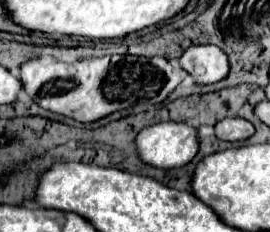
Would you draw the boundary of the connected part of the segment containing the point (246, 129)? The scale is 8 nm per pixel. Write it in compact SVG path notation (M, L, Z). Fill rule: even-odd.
M224 118L216 124L216 136L220 140L238 142L250 138L252 134L254 134L254 126L244 118Z

